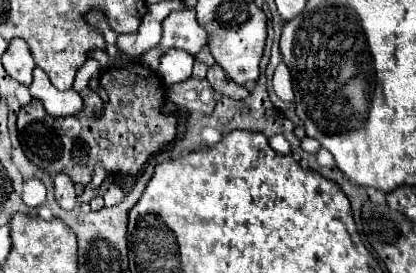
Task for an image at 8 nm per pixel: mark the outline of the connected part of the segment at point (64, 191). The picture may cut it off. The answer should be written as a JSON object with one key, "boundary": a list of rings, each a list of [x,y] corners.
{"boundary":[[[60,173],[54,179],[54,193],[56,193],[56,201],[62,209],[72,211],[76,209],[78,201],[76,201],[76,191],[74,191],[74,183],[68,179],[68,175]]]}

